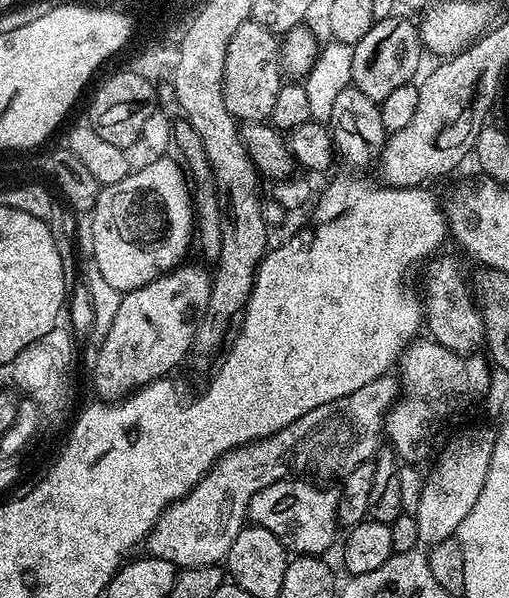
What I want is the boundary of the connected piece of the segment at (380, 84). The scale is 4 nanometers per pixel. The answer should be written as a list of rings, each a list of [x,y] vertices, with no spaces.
[[[391,17],[373,23],[362,40],[353,46],[354,60],[351,69],[351,84],[360,89],[366,97],[381,105],[400,85],[415,82],[414,74],[422,63],[424,48],[422,33],[417,22],[410,19]]]

